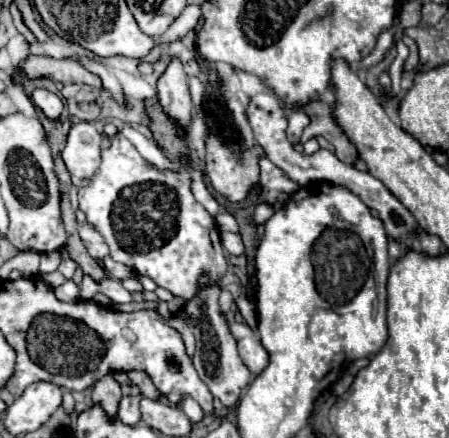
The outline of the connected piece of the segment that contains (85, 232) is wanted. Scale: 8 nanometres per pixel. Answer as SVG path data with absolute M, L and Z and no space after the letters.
M83 222L83 224L79 224L77 228L79 228L79 236L81 236L81 240L83 240L87 252L89 252L95 260L101 260L101 258L105 258L105 256L109 254L109 248L107 248L103 236L97 232L97 228L95 228L93 224Z

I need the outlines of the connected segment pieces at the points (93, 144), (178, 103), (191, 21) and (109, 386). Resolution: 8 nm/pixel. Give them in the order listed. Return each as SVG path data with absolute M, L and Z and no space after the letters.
M77 122L71 126L67 146L63 150L63 160L71 176L93 176L95 168L101 164L101 134L97 132L95 122Z
M177 58L169 64L169 68L159 78L157 92L159 92L157 98L159 98L159 104L163 106L163 112L173 120L177 134L187 140L193 104L191 104L189 86L187 86L187 74Z
M187 6L183 14L171 24L171 28L159 38L159 42L173 42L182 39L189 30L196 27L201 18L201 8L199 6Z
M107 376L107 378L99 380L99 382L95 382L95 386L91 390L91 402L95 406L99 406L105 412L105 416L109 416L111 420L117 414L119 400L121 400L121 386L119 386L119 382L115 378Z

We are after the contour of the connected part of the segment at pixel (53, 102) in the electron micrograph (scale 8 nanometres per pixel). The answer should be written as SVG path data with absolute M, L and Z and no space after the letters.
M35 88L33 94L31 94L31 100L35 102L35 106L47 116L47 118L53 118L57 120L61 110L63 110L63 102L57 94L45 90L45 88Z

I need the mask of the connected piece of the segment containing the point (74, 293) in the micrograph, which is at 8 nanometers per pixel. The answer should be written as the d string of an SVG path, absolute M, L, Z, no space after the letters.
M69 280L55 288L55 296L63 302L75 302L75 300L79 300L79 286L73 280Z

